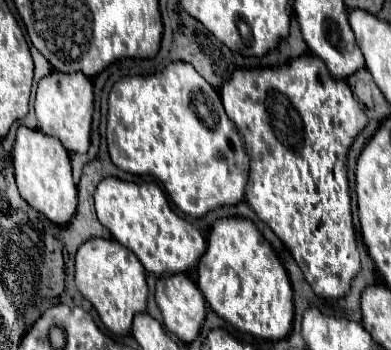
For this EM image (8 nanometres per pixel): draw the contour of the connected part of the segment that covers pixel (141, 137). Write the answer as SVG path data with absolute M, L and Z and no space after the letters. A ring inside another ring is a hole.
M174 61L156 75L132 75L114 83L108 97L108 129L106 141L110 159L122 171L134 175L156 177L174 205L192 217L202 217L208 211L222 205L236 205L244 197L248 183L248 153L238 127L226 117L224 107L214 99L218 93L210 83L198 75L198 71L186 61ZM194 93L206 93L206 123L200 119L194 107Z

